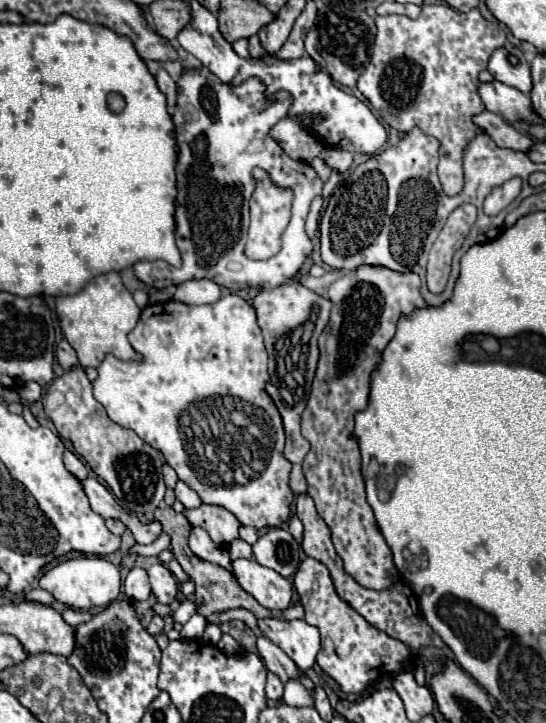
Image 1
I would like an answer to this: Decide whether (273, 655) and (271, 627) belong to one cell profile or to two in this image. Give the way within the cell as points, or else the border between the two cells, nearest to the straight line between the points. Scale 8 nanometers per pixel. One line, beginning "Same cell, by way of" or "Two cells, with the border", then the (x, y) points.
Two cells, with the border (260, 635), (266, 636), (273, 644), (279, 646), (302, 671)

